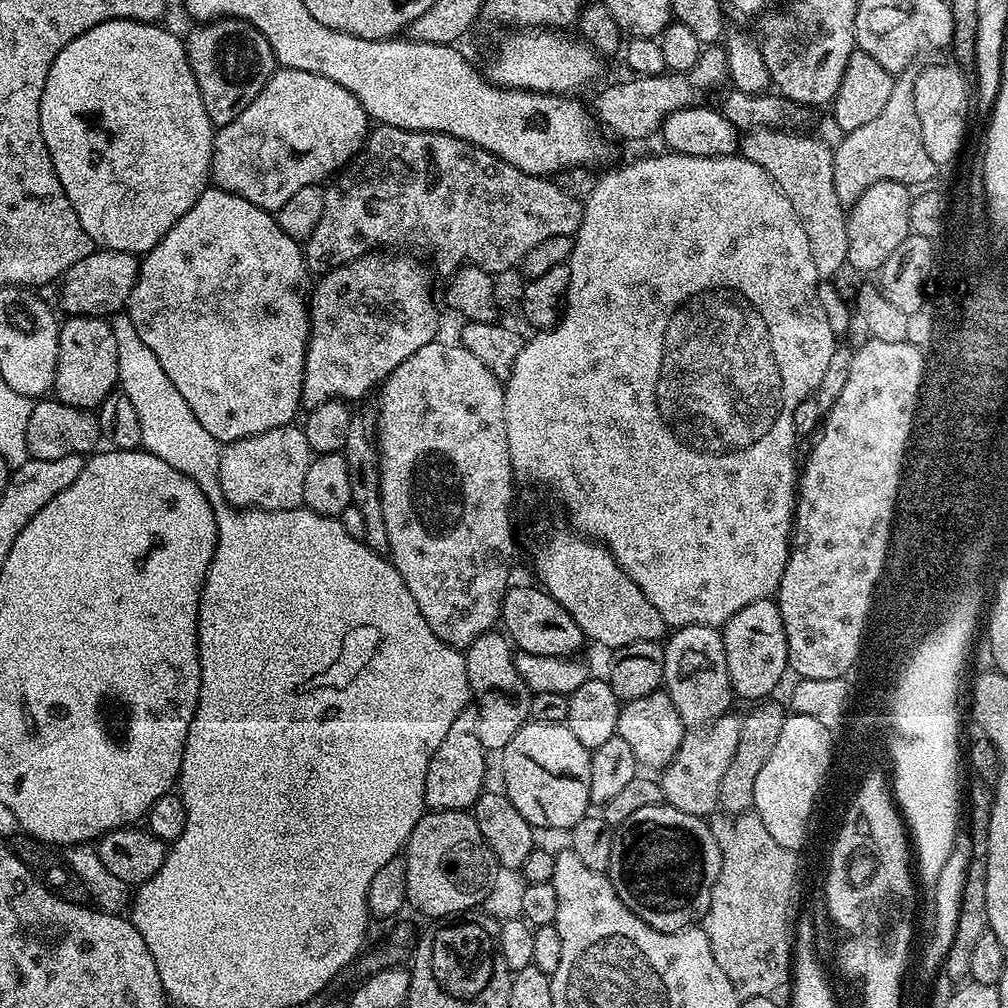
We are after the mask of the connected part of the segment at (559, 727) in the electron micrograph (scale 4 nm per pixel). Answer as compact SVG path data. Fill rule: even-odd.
M532 720L524 724L502 749L500 758L500 768L504 771L503 791L533 829L571 830L583 816L589 815L592 754L574 738L574 730L570 730L567 723Z

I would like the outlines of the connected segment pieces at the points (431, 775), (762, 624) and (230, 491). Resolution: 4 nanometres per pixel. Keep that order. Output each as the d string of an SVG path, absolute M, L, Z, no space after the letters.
M466 707L458 718L454 718L450 730L446 730L446 738L442 738L442 746L438 746L430 758L424 787L425 805L434 812L471 809L486 788L484 775L488 772L487 758L486 750L478 738L478 714L475 707Z
M775 599L755 600L738 610L722 625L728 677L733 693L744 700L760 702L780 684L784 671L789 671L788 639L779 603Z
M295 423L235 440L220 449L218 475L222 494L234 508L261 508L267 512L294 510L303 505L306 470L310 470L313 459L303 427Z

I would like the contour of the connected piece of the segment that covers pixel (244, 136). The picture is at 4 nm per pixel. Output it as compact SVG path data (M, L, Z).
M280 68L273 72L250 106L213 135L210 180L222 191L246 198L246 202L254 202L254 206L275 214L302 186L320 184L339 173L363 149L369 131L368 113L358 98L338 86L338 82L306 70Z

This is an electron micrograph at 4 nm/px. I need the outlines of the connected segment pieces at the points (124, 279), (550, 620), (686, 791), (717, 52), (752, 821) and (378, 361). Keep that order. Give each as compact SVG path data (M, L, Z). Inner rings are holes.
M97 247L82 262L74 262L59 281L60 304L73 316L111 318L125 311L130 294L136 285L138 256L135 252Z
M520 584L509 587L504 594L504 605L500 607L502 617L502 628L509 641L519 651L529 652L530 654L542 654L543 656L567 656L571 657L586 644L584 631L570 618L570 614L558 601L549 596L543 588L533 586L527 588Z
M732 715L719 716L707 726L696 726L685 731L678 754L674 754L674 758L658 776L664 795L663 803L701 818L717 811L722 778L726 774L726 766L730 766L730 758L734 758L738 734L742 730L741 717Z
M712 46L701 51L698 66L683 74L663 76L638 76L628 78L625 84L612 84L596 100L594 115L609 133L624 140L644 140L652 131L659 129L666 117L683 108L691 108L697 103L700 92L708 92L720 83L725 83L728 75L727 58L723 47Z
M755 810L713 815L710 827L722 854L718 882L714 882L710 906L702 917L702 927L710 942L714 962L722 966L722 974L730 978L730 986L734 986L741 1001L759 996L775 997L776 991L789 983L792 967L796 879L800 876L797 853L784 844L774 842L770 830L766 830L766 822L762 822Z
M369 254L362 256L350 263L342 264L329 272L323 273L319 277L320 282L313 287L310 294L309 309L309 340L307 346L306 362L304 363L303 374L303 394L301 403L307 409L313 409L318 405L333 399L339 399L343 402L351 402L350 400L358 400L364 397L371 389L372 391L387 377L390 373L401 365L406 358L410 358L411 354L416 353L424 345L433 343L438 330L438 318L436 310L432 302L432 282L424 282L424 280L410 280L410 282L402 282L402 280L384 280L384 268L378 266L378 256Z

